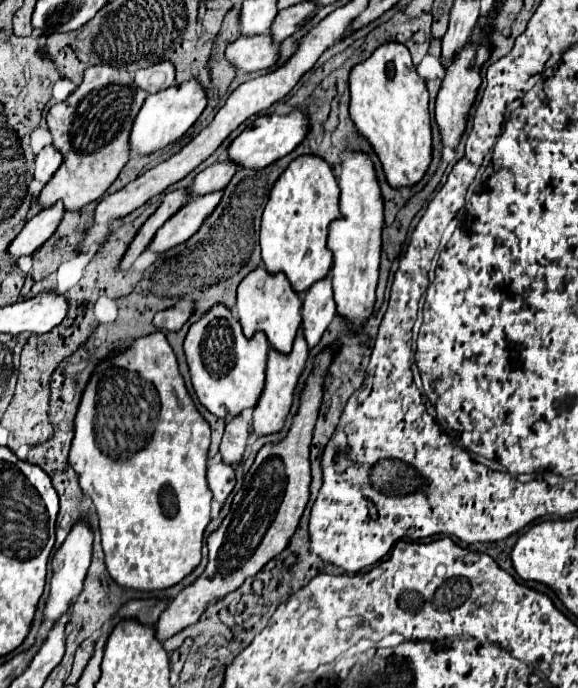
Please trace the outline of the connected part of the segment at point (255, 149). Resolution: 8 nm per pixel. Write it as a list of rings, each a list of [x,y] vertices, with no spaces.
[[[294,110],[286,116],[280,114],[266,114],[260,116],[252,128],[246,128],[238,138],[234,138],[234,142],[228,146],[228,162],[236,162],[240,168],[250,168],[250,170],[258,170],[264,168],[268,164],[272,164],[274,160],[286,156],[288,152],[292,152],[302,138],[306,136],[306,114],[300,110]]]

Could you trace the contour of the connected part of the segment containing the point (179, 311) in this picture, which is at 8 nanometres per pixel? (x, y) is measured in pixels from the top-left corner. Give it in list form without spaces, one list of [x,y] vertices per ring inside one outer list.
[[[178,302],[176,306],[158,312],[154,316],[154,326],[158,330],[180,330],[192,312],[194,312],[194,306],[190,302]]]

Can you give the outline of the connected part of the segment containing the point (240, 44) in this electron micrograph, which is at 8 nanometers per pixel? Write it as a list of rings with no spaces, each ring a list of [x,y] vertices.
[[[268,34],[252,36],[252,38],[238,38],[226,48],[226,60],[230,66],[242,72],[256,72],[270,68],[278,58],[278,48],[274,46]]]

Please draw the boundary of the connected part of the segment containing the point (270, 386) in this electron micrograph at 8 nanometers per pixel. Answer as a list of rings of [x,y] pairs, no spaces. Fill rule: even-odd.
[[[302,326],[298,328],[298,334],[294,338],[294,346],[290,354],[280,354],[278,350],[268,352],[268,364],[266,364],[266,384],[260,396],[260,402],[254,408],[254,420],[252,420],[252,428],[256,436],[264,436],[264,434],[272,434],[278,432],[284,426],[284,418],[292,406],[292,394],[298,382],[300,372],[304,370],[306,358],[308,358],[308,344],[304,342],[304,334],[300,334]]]

